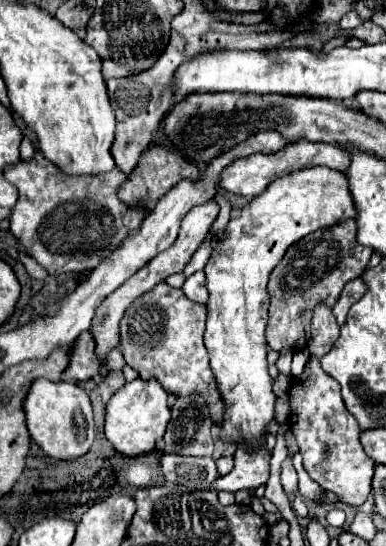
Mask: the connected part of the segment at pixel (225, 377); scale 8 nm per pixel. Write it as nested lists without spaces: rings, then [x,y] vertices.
[[[315,166],[309,170],[287,174],[285,178],[277,178],[271,182],[261,194],[257,194],[249,204],[241,208],[237,218],[231,218],[223,238],[215,242],[209,262],[205,264],[205,284],[209,292],[207,300],[207,326],[205,326],[205,348],[209,352],[211,370],[217,380],[217,390],[225,404],[223,418],[219,424],[219,438],[227,444],[247,446],[255,450],[265,444],[269,434],[269,424],[273,420],[273,380],[267,372],[267,312],[269,312],[269,294],[267,280],[271,270],[281,262],[287,248],[305,238],[307,234],[333,226],[349,216],[353,208],[353,200],[349,198],[349,190],[345,186],[345,176],[327,166]]]

